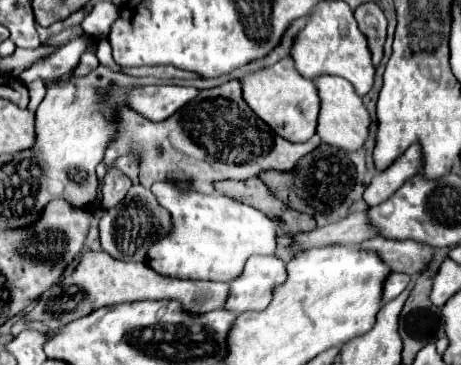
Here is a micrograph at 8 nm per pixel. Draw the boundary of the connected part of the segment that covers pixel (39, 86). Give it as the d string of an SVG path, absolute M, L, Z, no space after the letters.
M38 79L38 81L34 81L34 83L28 85L28 91L30 91L30 105L28 105L28 109L30 109L30 111L36 111L38 103L44 99L46 85L44 85L44 81Z

